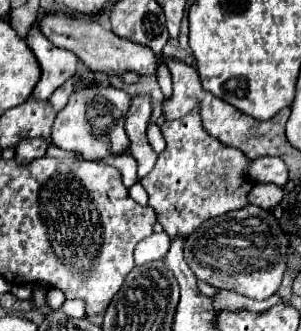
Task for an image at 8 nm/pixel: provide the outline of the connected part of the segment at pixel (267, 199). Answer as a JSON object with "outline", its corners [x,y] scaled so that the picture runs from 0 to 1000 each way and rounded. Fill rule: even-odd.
{"outline":[[[847,553],[827,577],[827,613],[834,619],[860,619],[887,637],[900,637],[940,595],[940,571],[934,565],[914,565],[914,559],[867,559],[867,553]]]}

